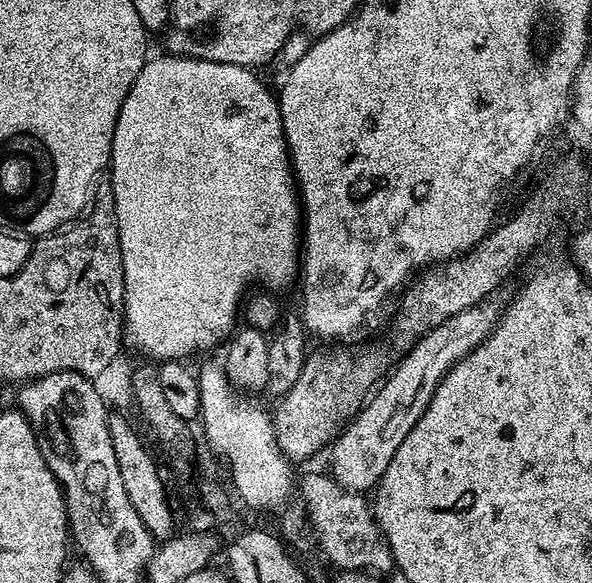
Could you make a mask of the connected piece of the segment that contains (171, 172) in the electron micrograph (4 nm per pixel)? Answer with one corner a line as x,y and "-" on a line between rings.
153,56
144,62
142,71
138,71
138,79
134,79
118,111
110,162
110,180
114,191
118,239
124,268
124,345
141,353
144,356
141,358
151,359
156,363
188,359
191,353
204,353
215,345
223,346
237,328
236,317
238,321
242,302
252,287
248,285
261,281
264,284
261,286
277,291
283,285
290,284
295,277
297,280
298,250
302,245
302,202
292,171
292,159
288,156
277,94
273,90
271,93
247,65
214,63
197,57
163,56

